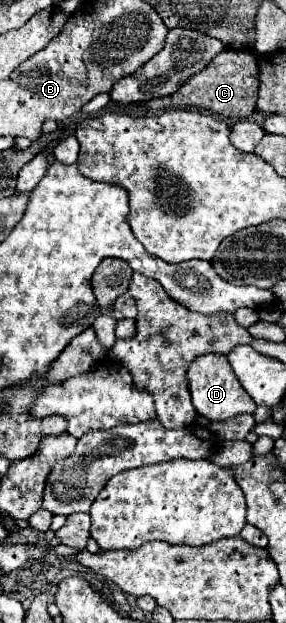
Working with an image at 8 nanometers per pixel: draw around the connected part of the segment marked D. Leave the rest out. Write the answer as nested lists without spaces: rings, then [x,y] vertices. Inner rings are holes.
[[[205,354],[189,366],[189,390],[191,390],[195,410],[201,416],[205,416],[207,420],[219,422],[219,420],[233,418],[237,414],[245,414],[245,412],[251,414],[253,412],[251,396],[245,392],[239,378],[235,376],[231,364],[227,364],[227,358],[221,354]]]

